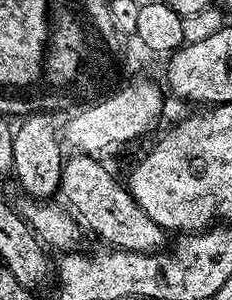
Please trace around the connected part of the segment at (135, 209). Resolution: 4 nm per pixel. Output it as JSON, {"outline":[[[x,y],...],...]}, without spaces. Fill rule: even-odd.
{"outline":[[[84,154],[70,155],[64,161],[59,191],[61,196],[65,195],[66,201],[64,200],[64,203],[76,213],[80,223],[88,231],[90,228],[95,235],[103,239],[100,241],[103,241],[110,247],[131,250],[132,252],[155,252],[164,249],[166,247],[165,239],[167,239],[165,229],[158,226],[155,222],[151,222],[151,218],[147,218],[145,211],[137,205],[132,194],[129,193],[128,187],[122,181],[120,184],[99,161],[100,159],[97,156],[86,156]]]}

